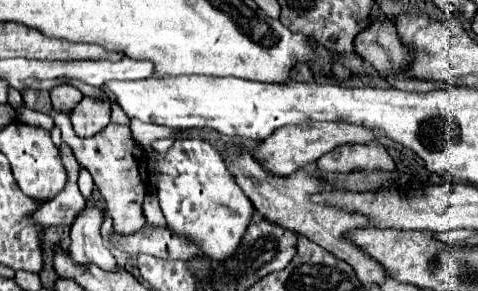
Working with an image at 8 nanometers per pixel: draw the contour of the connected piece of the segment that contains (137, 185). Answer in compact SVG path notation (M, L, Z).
M55 112L51 116L61 130L62 141L71 146L77 161L93 176L109 216L113 218L113 230L115 232L137 232L145 224L145 216L141 212L141 202L147 194L147 172L145 172L145 160L143 150L139 146L133 146L133 150L127 146L127 140L131 140L129 126L121 124L109 124L103 132L81 138L76 135L70 121L69 113Z

